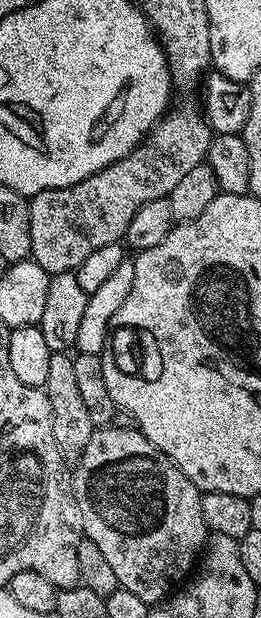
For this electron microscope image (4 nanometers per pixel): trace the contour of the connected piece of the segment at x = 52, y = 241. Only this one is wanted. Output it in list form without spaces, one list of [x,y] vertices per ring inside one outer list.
[[[174,105],[172,108],[166,110],[165,115],[158,120],[157,125],[145,135],[145,139],[141,141],[131,153],[127,156],[123,156],[123,160],[115,160],[115,164],[103,168],[95,176],[87,176],[87,180],[79,180],[79,184],[71,184],[67,188],[44,190],[43,192],[32,195],[32,197],[28,199],[29,215],[31,216],[31,258],[32,261],[39,264],[39,268],[43,268],[51,276],[76,271],[77,267],[83,264],[83,260],[87,256],[91,256],[91,252],[95,252],[95,248],[103,248],[103,244],[121,242],[125,237],[127,224],[131,224],[131,216],[135,216],[135,212],[139,212],[139,208],[143,208],[143,204],[151,204],[151,200],[168,198],[171,188],[175,188],[175,184],[179,184],[179,179],[182,178],[186,172],[191,172],[191,168],[195,168],[205,162],[205,153],[209,150],[209,145],[215,133],[214,130],[209,127],[204,113],[202,113],[198,107],[196,110],[193,106],[176,106],[177,105]]]

